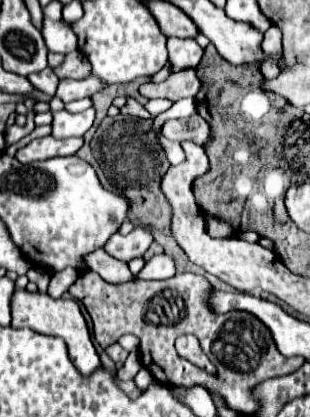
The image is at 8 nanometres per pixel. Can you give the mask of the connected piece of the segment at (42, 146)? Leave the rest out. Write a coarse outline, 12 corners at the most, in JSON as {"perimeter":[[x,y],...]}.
{"perimeter":[[82,137],[32,139],[16,151],[20,163],[76,155]]}

